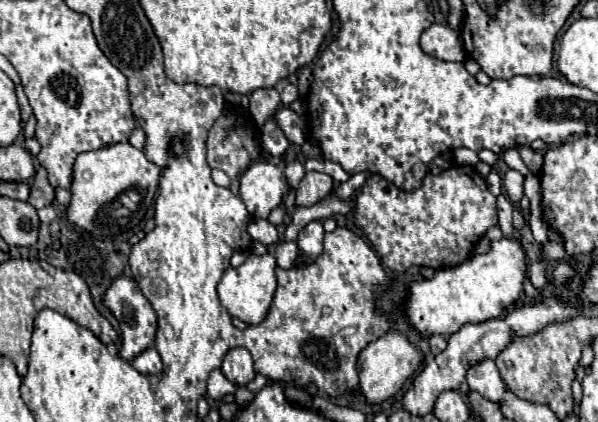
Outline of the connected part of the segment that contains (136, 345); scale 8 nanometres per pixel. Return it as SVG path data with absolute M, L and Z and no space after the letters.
M120 275L110 283L110 287L104 293L104 305L110 309L110 313L120 321L120 331L122 331L122 349L120 357L126 361L132 361L136 355L140 355L144 349L148 349L154 343L156 337L156 313L150 305L148 299L144 299L138 283L134 277Z

